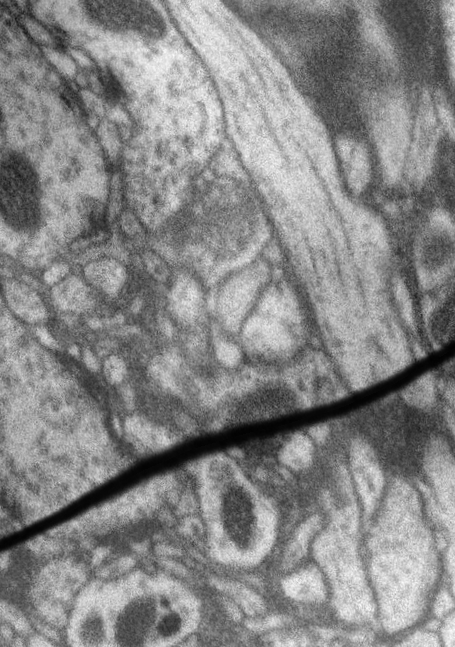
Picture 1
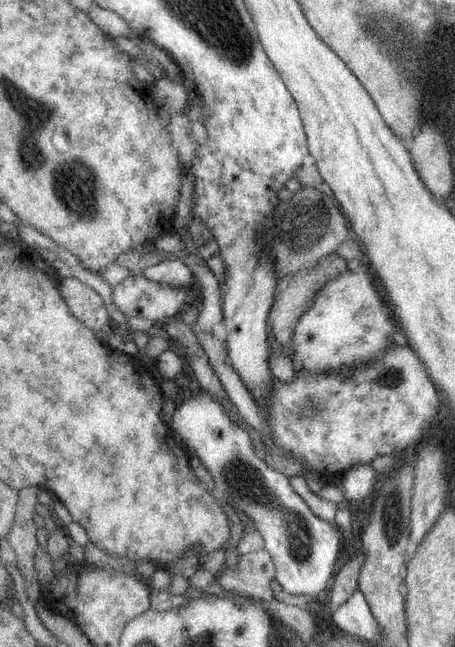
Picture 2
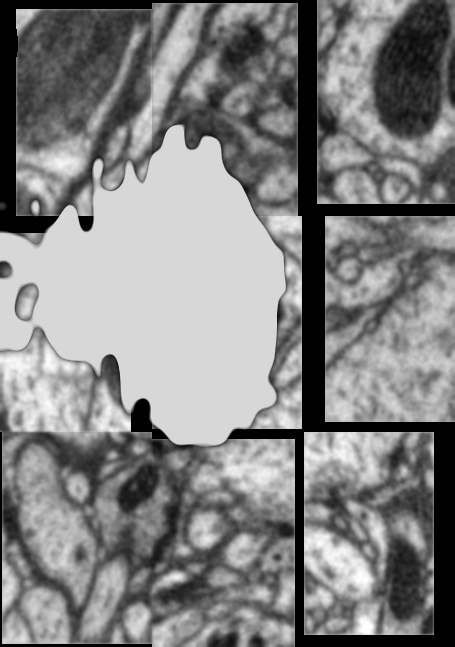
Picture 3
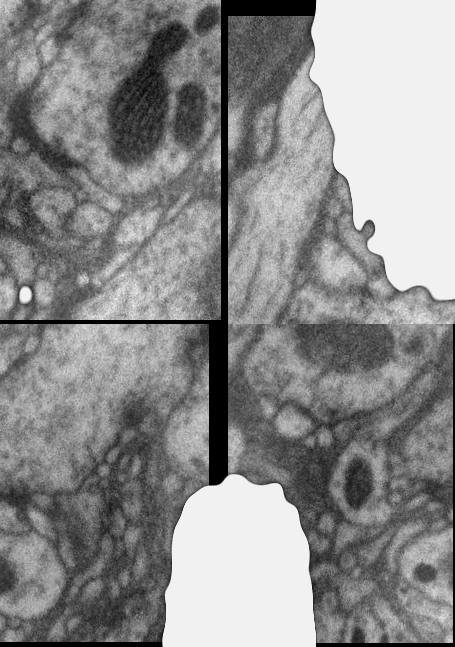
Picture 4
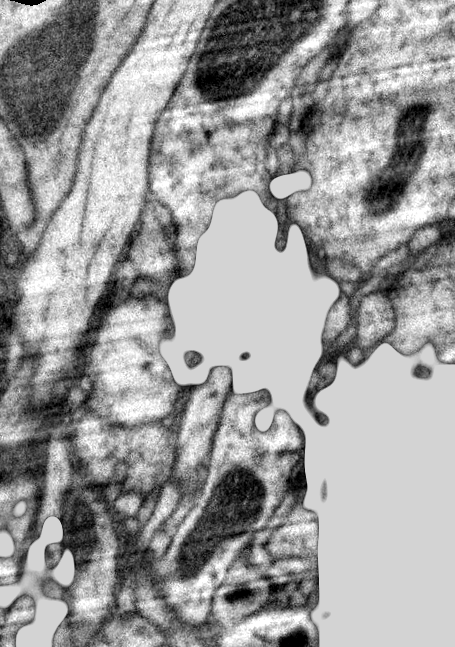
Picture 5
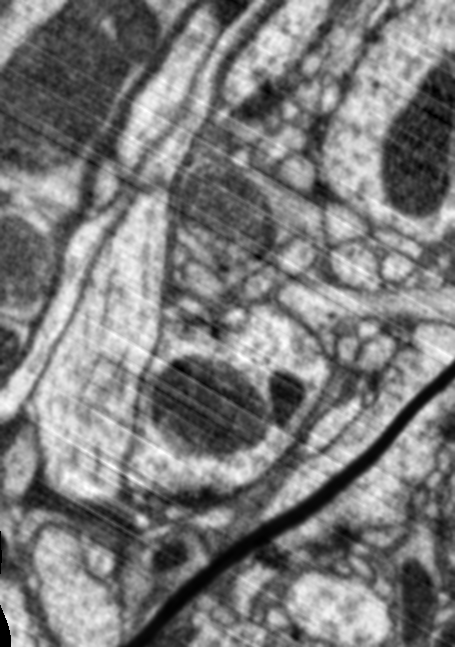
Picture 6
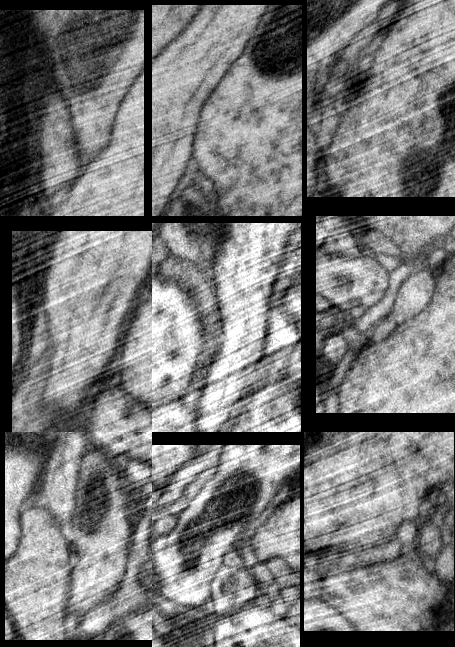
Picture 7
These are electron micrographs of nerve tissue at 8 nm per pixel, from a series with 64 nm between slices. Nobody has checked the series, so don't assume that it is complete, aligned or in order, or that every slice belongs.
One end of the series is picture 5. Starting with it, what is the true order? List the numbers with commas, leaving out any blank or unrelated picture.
5, 7, 2, 1, 4, 6, 3

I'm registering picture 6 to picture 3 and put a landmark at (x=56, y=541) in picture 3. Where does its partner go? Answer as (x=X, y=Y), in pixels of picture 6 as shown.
(x=76, y=625)

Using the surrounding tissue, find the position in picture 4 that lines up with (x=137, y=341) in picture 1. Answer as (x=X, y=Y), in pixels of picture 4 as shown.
(x=24, y=264)

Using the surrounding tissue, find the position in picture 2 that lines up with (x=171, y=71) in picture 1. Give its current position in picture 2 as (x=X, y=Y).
(x=254, y=84)

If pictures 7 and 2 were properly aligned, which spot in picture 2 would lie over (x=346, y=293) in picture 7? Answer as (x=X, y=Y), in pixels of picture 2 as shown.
(x=155, y=310)

